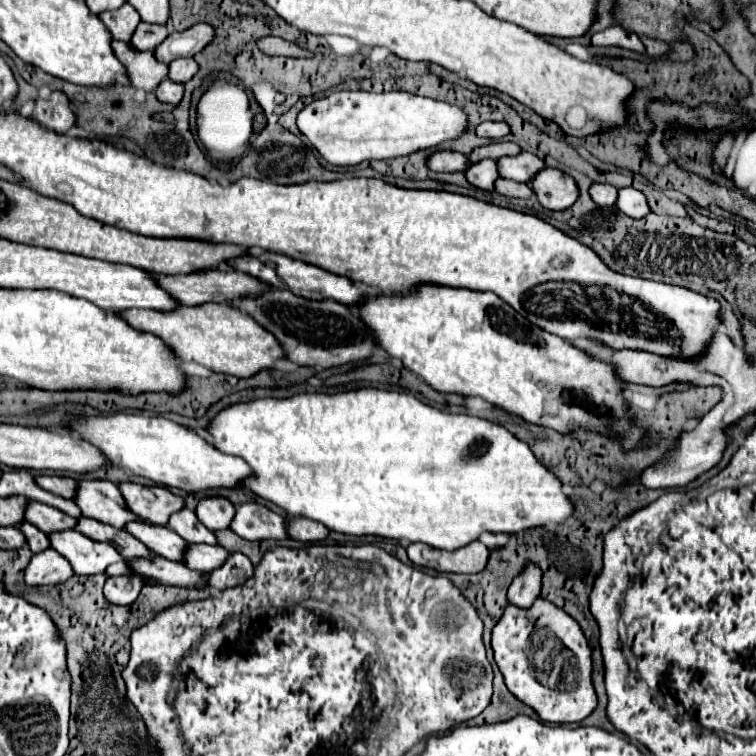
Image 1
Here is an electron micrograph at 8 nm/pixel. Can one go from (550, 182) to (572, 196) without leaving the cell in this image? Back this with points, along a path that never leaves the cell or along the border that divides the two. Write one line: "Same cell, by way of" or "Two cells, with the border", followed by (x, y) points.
Same cell, by way of (559, 193)

